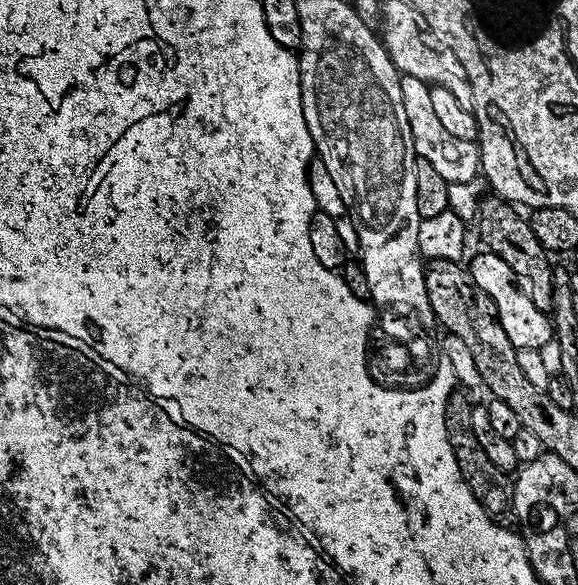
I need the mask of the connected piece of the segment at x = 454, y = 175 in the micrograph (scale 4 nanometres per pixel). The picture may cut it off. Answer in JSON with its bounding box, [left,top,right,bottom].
[400,75,481,186]

